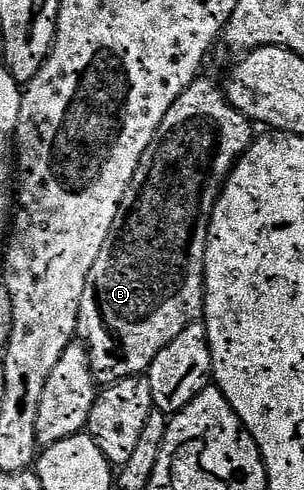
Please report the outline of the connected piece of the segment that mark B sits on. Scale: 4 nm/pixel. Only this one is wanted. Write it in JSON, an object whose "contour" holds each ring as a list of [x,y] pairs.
{"contour":[[[205,78],[193,80],[184,90],[184,94],[180,94],[180,98],[176,98],[176,102],[168,110],[168,114],[164,114],[164,122],[160,122],[154,140],[143,154],[140,166],[130,183],[130,188],[122,200],[122,208],[108,234],[106,244],[100,250],[100,258],[96,258],[96,262],[88,274],[88,282],[84,286],[84,298],[80,298],[77,335],[80,337],[81,343],[85,344],[87,352],[90,353],[90,365],[94,371],[94,379],[99,385],[114,386],[119,382],[126,382],[131,378],[138,378],[149,373],[156,354],[160,354],[160,350],[164,350],[164,346],[168,346],[168,342],[172,342],[172,338],[176,338],[176,334],[180,334],[190,324],[199,323],[203,319],[206,302],[206,243],[208,242],[210,219],[214,213],[218,195],[222,193],[222,188],[226,185],[227,175],[238,165],[239,158],[249,150],[255,139],[256,132],[253,130],[255,131],[245,114],[230,105],[219,81],[217,84],[216,81],[205,80]]]}

